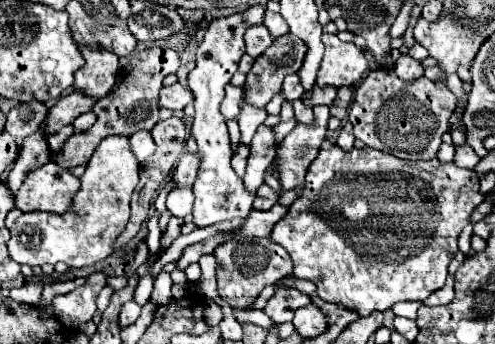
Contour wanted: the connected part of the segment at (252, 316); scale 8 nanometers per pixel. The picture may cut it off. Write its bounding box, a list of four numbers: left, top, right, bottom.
[233,310,271,328]

